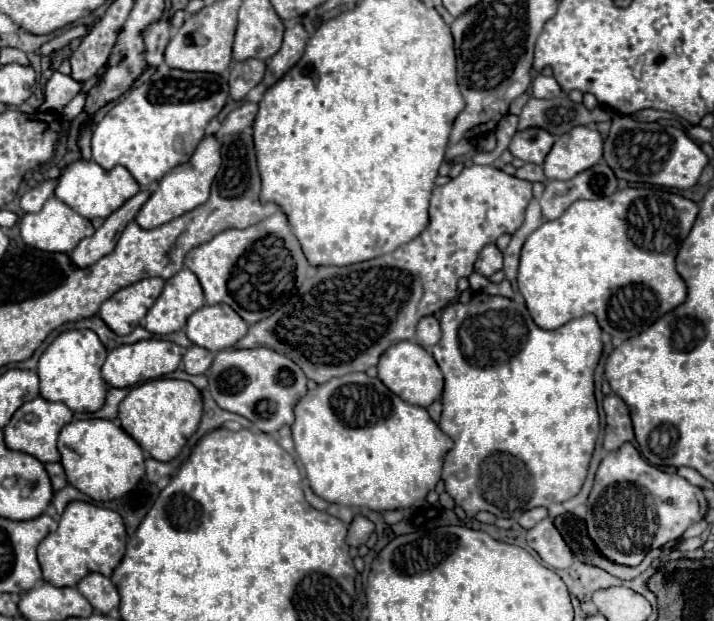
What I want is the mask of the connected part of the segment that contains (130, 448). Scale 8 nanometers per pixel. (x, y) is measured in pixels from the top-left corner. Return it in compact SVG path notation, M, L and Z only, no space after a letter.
M73 420L71 424L63 426L57 448L69 484L93 498L95 502L125 496L137 486L137 482L145 474L141 446L111 420Z

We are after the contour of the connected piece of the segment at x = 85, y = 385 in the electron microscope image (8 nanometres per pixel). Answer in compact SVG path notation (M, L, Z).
M69 330L59 334L39 358L37 374L41 382L41 398L63 402L73 412L97 412L105 404L107 384L101 378L101 366L107 350L93 330Z

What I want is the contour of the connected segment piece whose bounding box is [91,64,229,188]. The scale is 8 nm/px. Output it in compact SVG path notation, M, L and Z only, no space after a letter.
M161 64L149 80L133 88L93 128L93 160L105 170L121 164L141 188L149 188L191 158L205 136L207 124L223 110L227 96L229 84L219 74L193 74Z

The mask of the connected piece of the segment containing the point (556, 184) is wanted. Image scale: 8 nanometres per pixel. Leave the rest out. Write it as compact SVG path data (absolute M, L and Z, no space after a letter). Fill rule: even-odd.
M599 162L567 182L549 180L539 204L547 220L557 220L575 200L595 200L611 196L613 192L617 192L615 172L607 166L607 162Z

